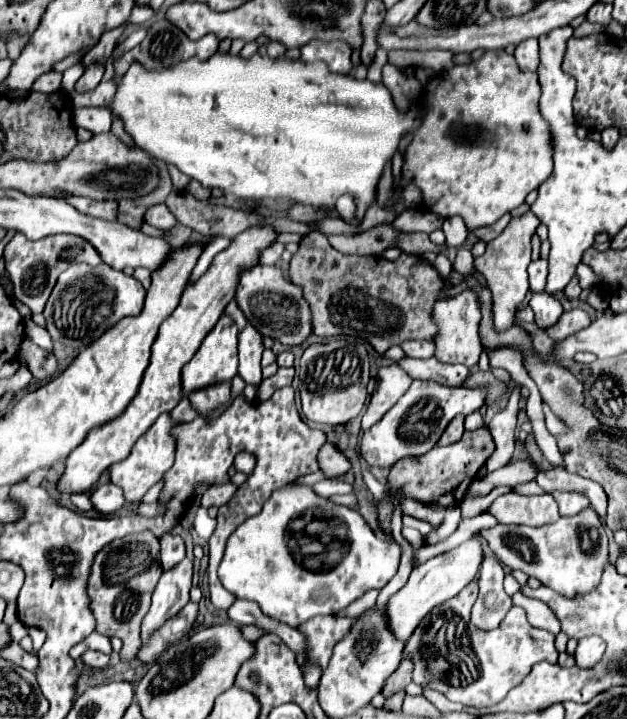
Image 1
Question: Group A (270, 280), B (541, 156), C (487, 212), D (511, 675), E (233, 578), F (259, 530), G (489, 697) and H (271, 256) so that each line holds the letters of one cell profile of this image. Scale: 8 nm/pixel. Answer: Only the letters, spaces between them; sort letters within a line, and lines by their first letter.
A
B C
D G
E F
H

